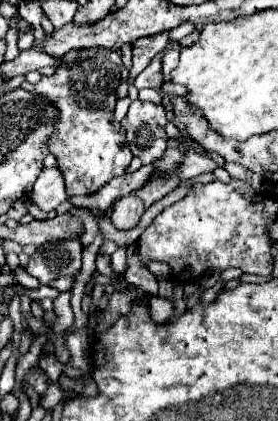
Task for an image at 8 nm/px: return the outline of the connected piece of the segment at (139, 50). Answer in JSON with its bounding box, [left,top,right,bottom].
[127,35,167,83]

